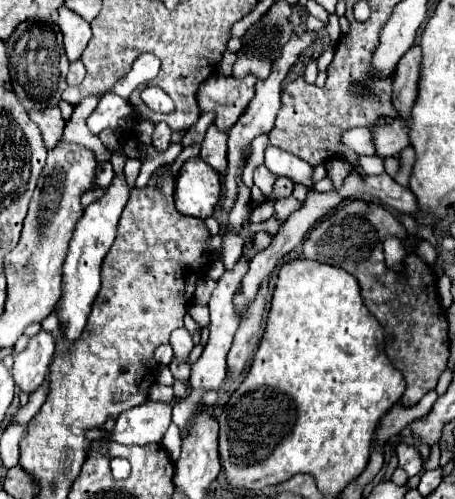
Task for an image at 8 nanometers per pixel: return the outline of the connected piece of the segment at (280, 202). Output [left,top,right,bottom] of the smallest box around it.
[275,195,303,223]

